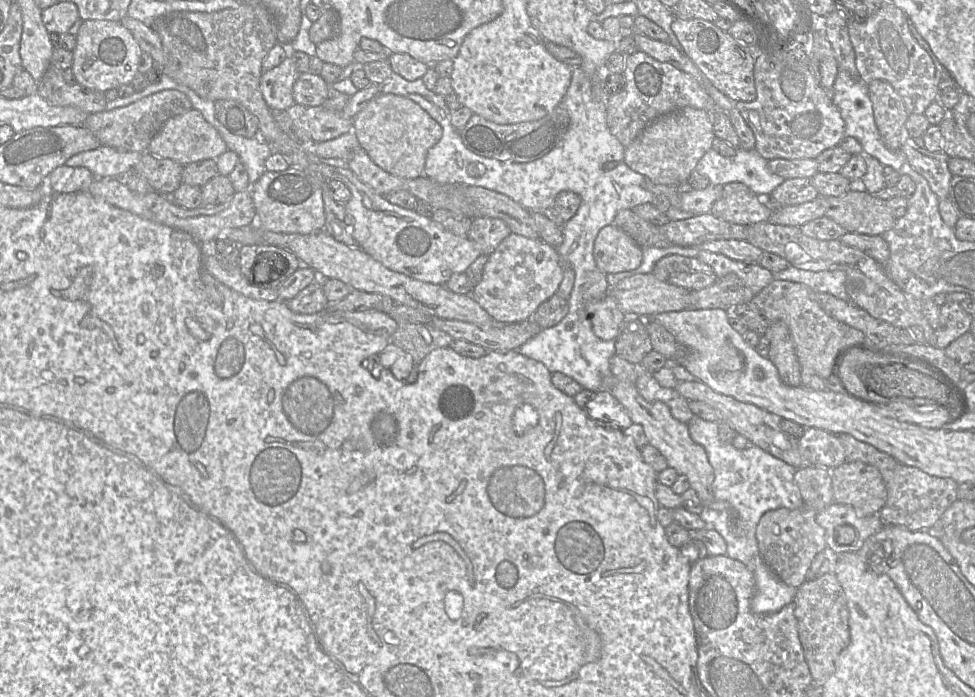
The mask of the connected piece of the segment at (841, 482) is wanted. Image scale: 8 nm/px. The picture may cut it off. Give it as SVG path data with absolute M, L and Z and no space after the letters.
M845 462L830 471L833 503L852 506L860 516L877 514L886 504L886 485L875 466Z

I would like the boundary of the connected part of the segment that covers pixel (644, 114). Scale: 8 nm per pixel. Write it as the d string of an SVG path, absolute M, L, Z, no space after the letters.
M643 51L626 56L623 75L625 77L624 89L608 97L606 122L610 132L624 147L628 147L649 123L660 116L684 107L702 109L709 113L716 109L712 98L692 75L677 69L670 63L660 62Z

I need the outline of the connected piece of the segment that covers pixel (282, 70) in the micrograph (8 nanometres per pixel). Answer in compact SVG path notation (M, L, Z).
M288 56L280 65L262 73L260 90L271 110L286 111L295 104L293 85L299 75L291 56Z

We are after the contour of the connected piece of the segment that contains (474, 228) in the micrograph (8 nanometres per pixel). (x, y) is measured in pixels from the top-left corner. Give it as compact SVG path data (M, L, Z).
M479 217L472 220L468 237L481 254L490 256L511 233L510 227L502 219Z

